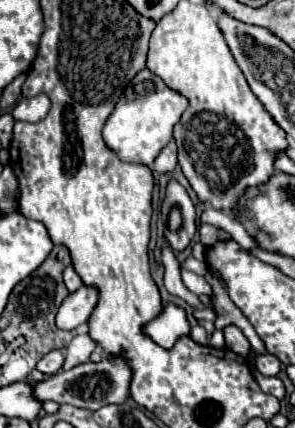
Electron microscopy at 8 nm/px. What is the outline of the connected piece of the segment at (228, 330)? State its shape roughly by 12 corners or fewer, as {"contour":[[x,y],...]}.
{"contour":[[230,324],[222,332],[226,348],[246,358],[250,342],[238,326]]}

